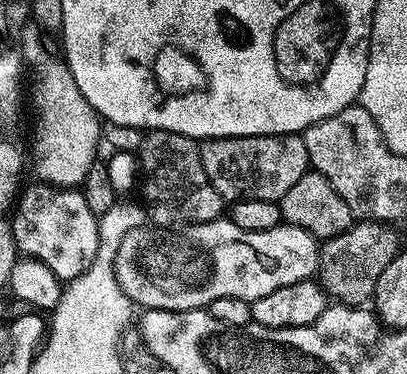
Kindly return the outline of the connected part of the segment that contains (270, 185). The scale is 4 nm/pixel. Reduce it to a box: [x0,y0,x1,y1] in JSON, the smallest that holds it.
[199,134,309,201]

